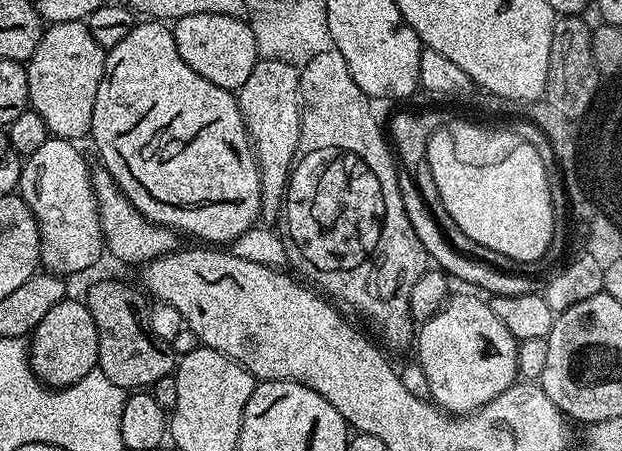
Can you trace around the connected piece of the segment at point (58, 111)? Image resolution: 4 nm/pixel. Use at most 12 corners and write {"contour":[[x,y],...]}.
{"contour":[[86,21],[48,24],[26,62],[52,137],[86,138],[107,53]]}

